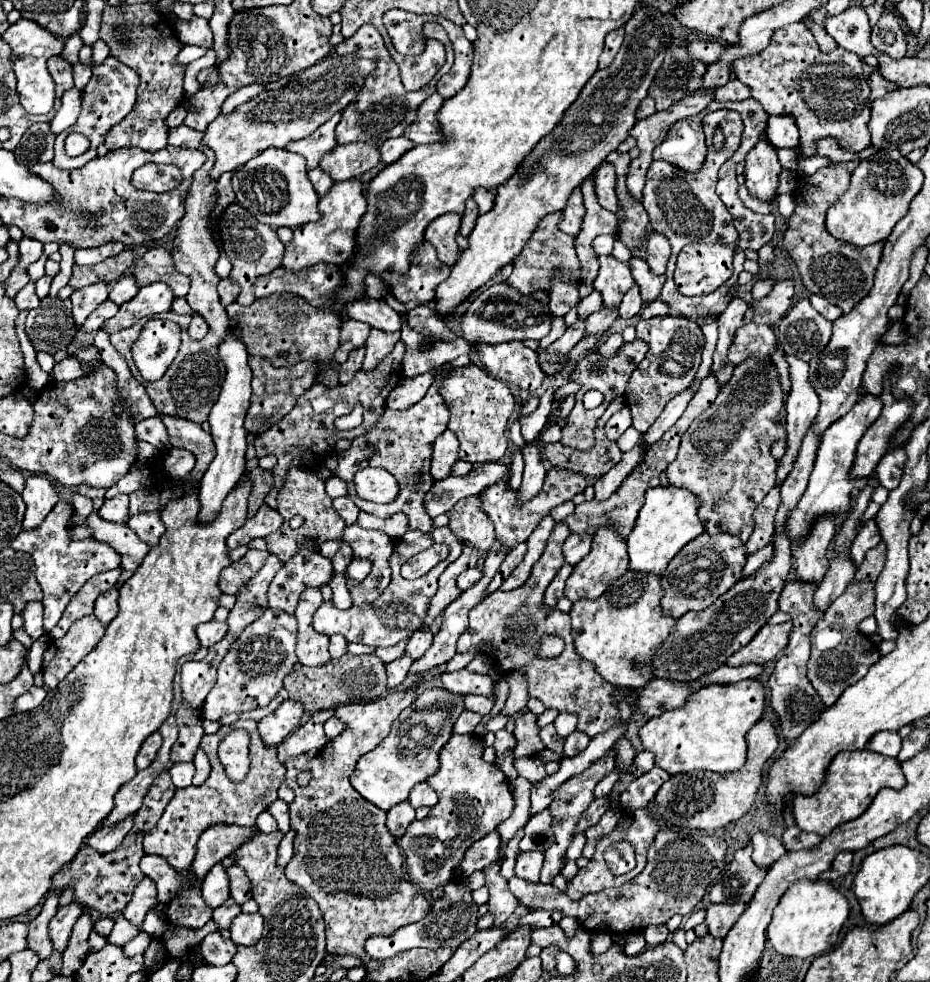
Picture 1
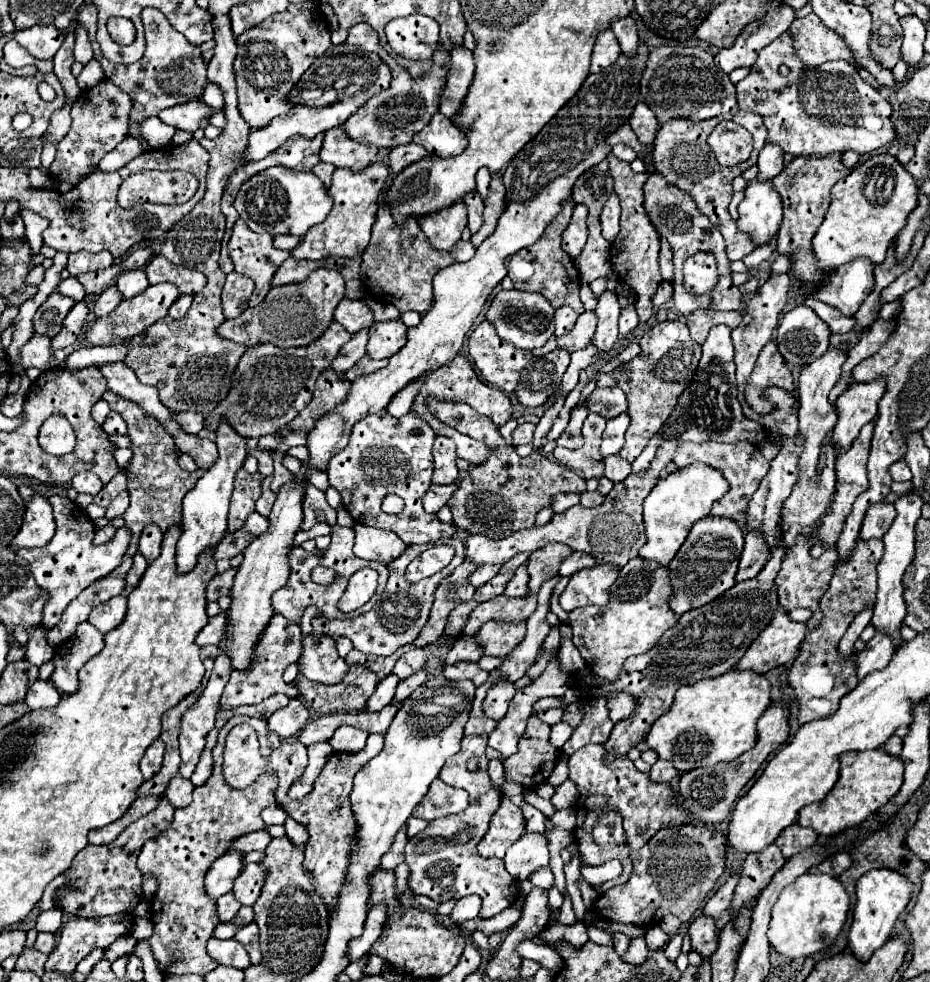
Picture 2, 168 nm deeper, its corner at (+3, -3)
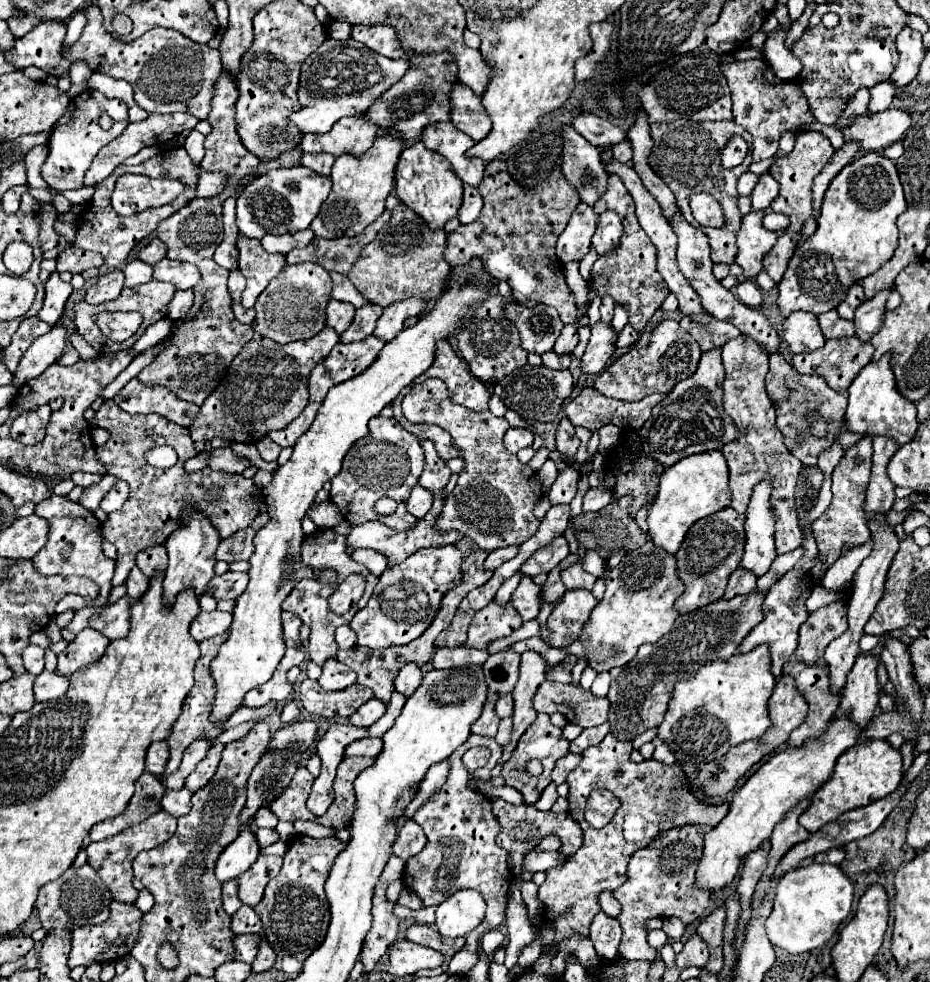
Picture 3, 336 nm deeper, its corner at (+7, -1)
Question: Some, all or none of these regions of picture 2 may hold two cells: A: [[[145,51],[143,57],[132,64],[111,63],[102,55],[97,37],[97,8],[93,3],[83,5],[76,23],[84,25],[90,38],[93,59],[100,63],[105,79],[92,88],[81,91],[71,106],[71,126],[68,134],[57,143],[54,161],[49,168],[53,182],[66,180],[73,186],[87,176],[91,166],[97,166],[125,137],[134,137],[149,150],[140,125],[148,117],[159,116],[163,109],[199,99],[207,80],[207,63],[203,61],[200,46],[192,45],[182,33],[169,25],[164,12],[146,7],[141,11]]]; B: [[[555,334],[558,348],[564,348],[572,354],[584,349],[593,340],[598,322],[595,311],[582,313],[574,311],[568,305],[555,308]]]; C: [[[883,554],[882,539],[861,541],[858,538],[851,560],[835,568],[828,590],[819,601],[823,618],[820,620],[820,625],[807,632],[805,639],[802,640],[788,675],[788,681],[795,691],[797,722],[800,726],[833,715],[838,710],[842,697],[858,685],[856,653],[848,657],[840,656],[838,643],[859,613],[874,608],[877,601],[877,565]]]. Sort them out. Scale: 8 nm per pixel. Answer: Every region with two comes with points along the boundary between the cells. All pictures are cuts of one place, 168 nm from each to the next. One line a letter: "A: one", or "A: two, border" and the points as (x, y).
A: two, border (105, 78), (107, 77), (117, 84), (128, 95), (132, 103), (127, 118), (127, 135)
B: two, border (579, 314), (571, 328), (557, 338)
C: one

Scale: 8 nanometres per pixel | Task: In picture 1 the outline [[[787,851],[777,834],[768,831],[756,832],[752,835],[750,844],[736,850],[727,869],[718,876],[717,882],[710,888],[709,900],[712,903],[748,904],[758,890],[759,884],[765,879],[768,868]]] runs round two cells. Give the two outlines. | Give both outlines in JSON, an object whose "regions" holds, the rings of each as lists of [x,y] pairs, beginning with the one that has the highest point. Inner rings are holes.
{"regions":[[[[768,831],[753,834],[750,844],[752,847],[752,860],[758,868],[768,869],[788,851],[783,847],[779,836]]],[[[751,844],[736,850],[727,869],[718,876],[710,888],[709,900],[712,903],[748,904],[759,884],[763,882],[768,869],[758,868],[752,860]]]]}

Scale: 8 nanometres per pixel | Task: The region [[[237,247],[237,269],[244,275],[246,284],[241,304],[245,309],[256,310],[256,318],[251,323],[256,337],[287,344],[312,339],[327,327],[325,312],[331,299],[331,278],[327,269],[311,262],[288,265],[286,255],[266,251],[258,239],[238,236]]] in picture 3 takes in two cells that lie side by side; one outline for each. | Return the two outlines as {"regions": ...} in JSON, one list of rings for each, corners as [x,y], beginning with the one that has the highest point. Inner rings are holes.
{"regions":[[[[244,236],[237,237],[237,247],[237,269],[244,275],[246,284],[241,295],[241,304],[245,309],[251,309],[271,279],[286,267],[286,255],[268,252],[262,247],[260,240]]],[[[311,262],[286,264],[258,296],[253,308],[256,310],[256,318],[251,327],[256,337],[268,337],[281,344],[312,339],[327,327],[325,312],[330,299],[331,278],[327,269]]]]}

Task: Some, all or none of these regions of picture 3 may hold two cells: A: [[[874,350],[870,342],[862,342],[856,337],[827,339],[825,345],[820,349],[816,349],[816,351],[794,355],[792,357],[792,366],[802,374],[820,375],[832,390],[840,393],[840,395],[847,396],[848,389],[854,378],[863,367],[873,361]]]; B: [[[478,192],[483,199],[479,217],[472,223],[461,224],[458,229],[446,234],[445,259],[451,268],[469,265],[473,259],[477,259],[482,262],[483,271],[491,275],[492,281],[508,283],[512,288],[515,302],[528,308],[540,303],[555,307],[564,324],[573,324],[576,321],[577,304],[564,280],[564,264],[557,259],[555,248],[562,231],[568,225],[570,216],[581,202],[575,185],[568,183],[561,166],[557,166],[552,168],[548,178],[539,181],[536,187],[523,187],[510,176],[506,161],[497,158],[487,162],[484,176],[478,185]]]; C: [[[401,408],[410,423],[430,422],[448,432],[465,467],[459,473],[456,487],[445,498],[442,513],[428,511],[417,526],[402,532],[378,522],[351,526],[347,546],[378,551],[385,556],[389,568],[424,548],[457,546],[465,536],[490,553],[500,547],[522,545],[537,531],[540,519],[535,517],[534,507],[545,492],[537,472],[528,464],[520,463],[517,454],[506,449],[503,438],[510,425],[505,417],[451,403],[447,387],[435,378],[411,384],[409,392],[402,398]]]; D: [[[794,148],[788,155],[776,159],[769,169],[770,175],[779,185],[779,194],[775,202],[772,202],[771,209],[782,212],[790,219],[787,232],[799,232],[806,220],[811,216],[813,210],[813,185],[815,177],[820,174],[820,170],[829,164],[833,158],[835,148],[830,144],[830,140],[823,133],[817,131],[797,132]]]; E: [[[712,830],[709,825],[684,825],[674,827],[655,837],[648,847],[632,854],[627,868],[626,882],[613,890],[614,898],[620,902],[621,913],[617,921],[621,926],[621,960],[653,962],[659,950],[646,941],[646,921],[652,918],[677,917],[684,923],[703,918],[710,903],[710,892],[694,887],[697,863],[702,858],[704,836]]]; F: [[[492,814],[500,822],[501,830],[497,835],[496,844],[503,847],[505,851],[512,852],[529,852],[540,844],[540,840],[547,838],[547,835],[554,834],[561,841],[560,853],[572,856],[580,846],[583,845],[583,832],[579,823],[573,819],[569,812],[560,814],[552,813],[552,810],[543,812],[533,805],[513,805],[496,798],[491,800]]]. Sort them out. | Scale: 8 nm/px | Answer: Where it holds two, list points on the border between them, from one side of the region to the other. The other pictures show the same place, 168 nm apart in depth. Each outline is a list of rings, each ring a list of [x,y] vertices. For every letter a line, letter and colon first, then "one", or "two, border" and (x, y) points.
A: one
B: one
C: two, border (440, 513), (433, 521), (432, 527), (434, 529), (438, 531), (457, 530), (464, 536)
D: one
E: one
F: one

